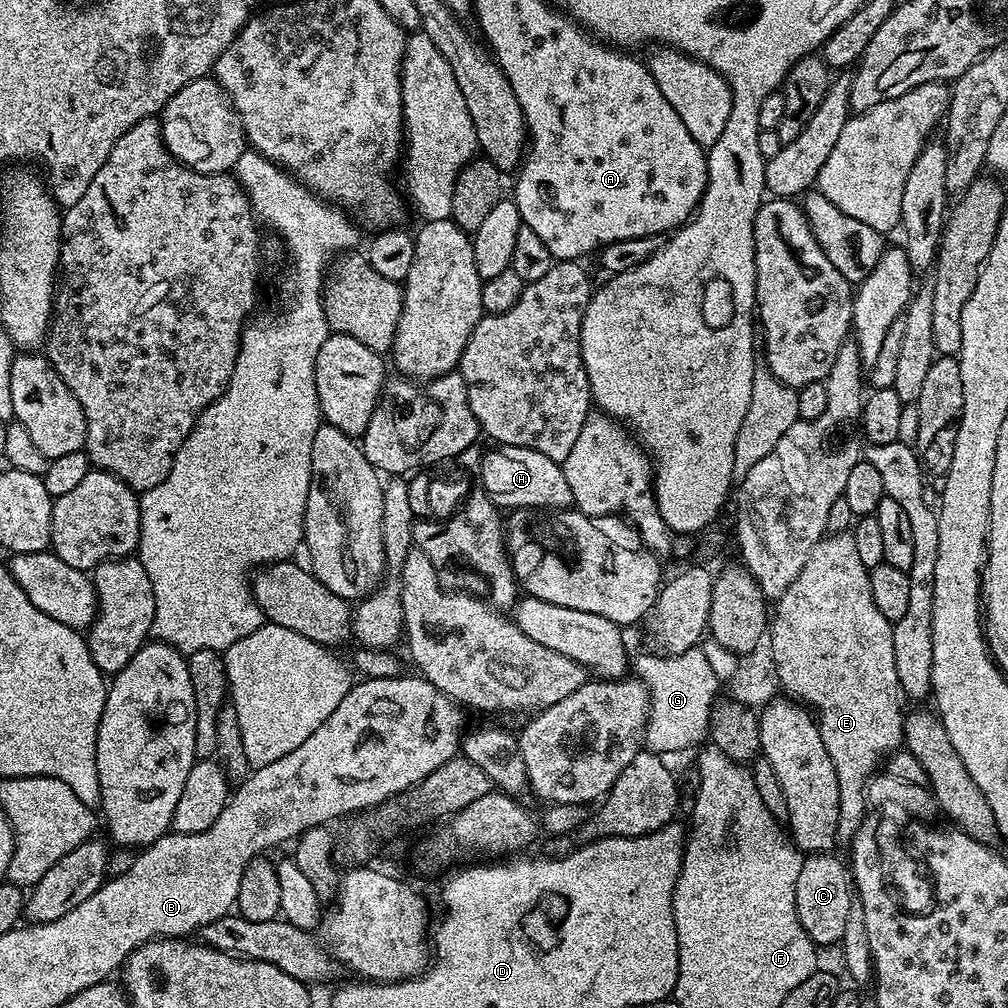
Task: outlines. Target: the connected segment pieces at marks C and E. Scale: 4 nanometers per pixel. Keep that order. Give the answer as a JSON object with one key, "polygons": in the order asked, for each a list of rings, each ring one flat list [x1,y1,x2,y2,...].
{"polygons":[[[814,852,804,856,802,870,798,873,798,886,794,886,794,898,798,910,798,920,802,922,802,930,818,946,824,944,839,945,842,934,846,930,846,918,850,918,850,906,854,902,854,881,847,863,844,864,832,852]],[[851,531,826,534,810,550,806,566,780,599,775,601,770,620,775,622,773,637,779,687,797,701,805,702,818,713,818,723,826,754,834,762,838,774,838,834,837,841,851,842,869,811,868,782,877,775,876,768,904,743,905,697,900,690,898,670,894,666,893,621,882,618,870,594,870,569,862,566,862,558]]]}

